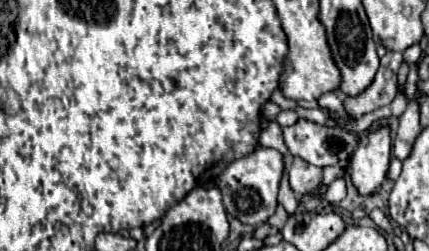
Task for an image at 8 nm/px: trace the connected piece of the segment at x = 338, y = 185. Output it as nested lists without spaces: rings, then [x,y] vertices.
[[[339,177],[339,179],[335,179],[331,185],[329,185],[329,189],[327,189],[327,193],[325,193],[325,199],[331,203],[331,205],[335,205],[335,203],[339,203],[341,199],[346,197],[346,183],[343,177]]]

